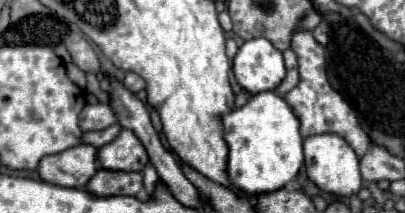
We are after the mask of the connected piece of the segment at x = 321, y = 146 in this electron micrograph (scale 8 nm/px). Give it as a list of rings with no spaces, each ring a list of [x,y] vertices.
[[[322,133],[322,135],[310,135],[304,139],[304,157],[306,157],[306,171],[308,177],[326,193],[334,193],[340,197],[354,195],[362,187],[362,175],[358,169],[358,155],[348,145],[346,139],[342,139],[336,133]]]

